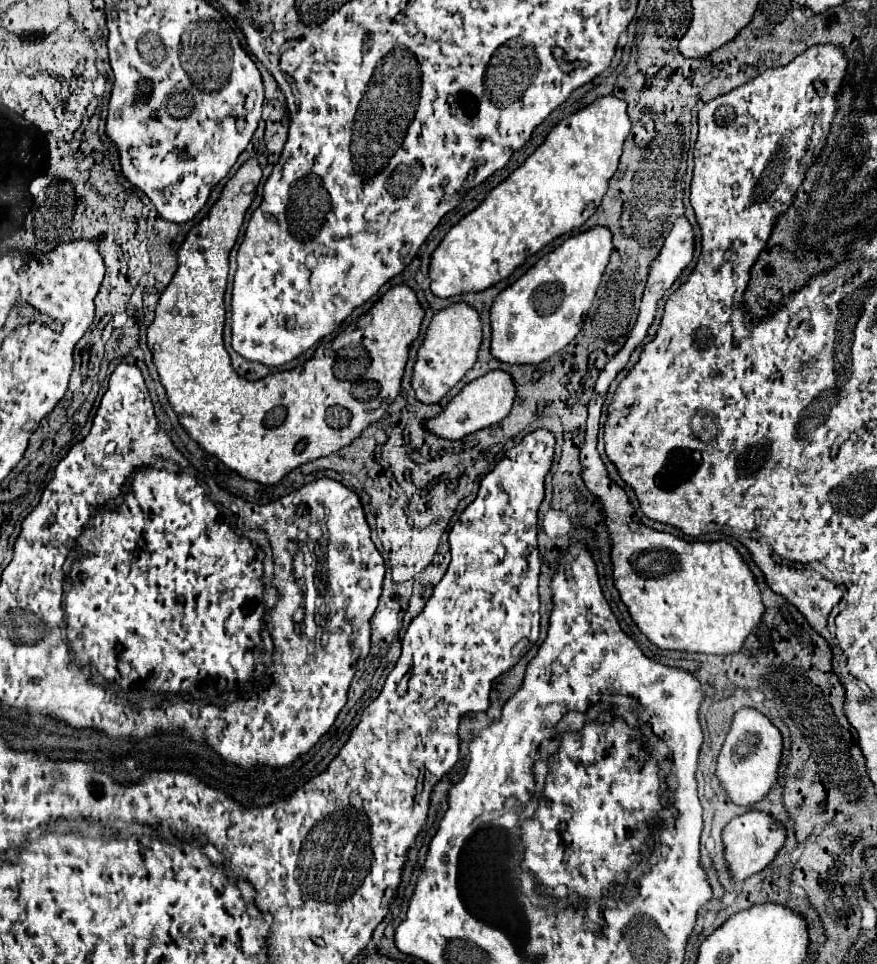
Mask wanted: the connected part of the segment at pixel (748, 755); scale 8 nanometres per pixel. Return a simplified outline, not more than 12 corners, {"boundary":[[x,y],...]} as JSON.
{"boundary":[[752,708],[734,714],[714,776],[750,806],[776,782],[782,734]]}

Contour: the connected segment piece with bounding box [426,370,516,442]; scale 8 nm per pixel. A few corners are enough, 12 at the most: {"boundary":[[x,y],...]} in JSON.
{"boundary":[[492,370],[466,384],[426,422],[460,440],[510,414],[510,374]]}

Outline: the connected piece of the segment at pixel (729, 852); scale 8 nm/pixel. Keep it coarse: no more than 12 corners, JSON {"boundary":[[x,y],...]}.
{"boundary":[[764,812],[722,830],[734,882],[764,870],[786,830]]}

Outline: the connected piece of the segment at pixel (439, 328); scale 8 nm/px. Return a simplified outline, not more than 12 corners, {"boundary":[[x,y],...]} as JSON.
{"boundary":[[458,302],[436,312],[410,384],[434,404],[476,364],[480,316]]}

